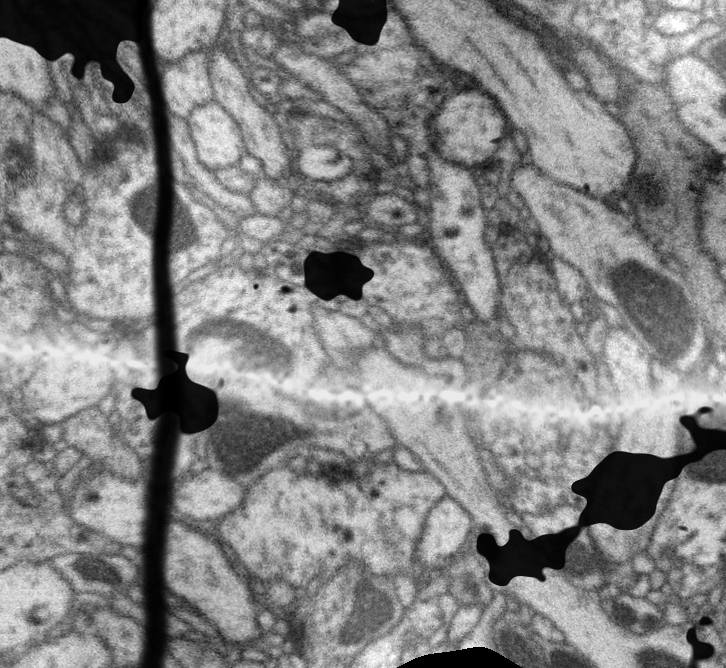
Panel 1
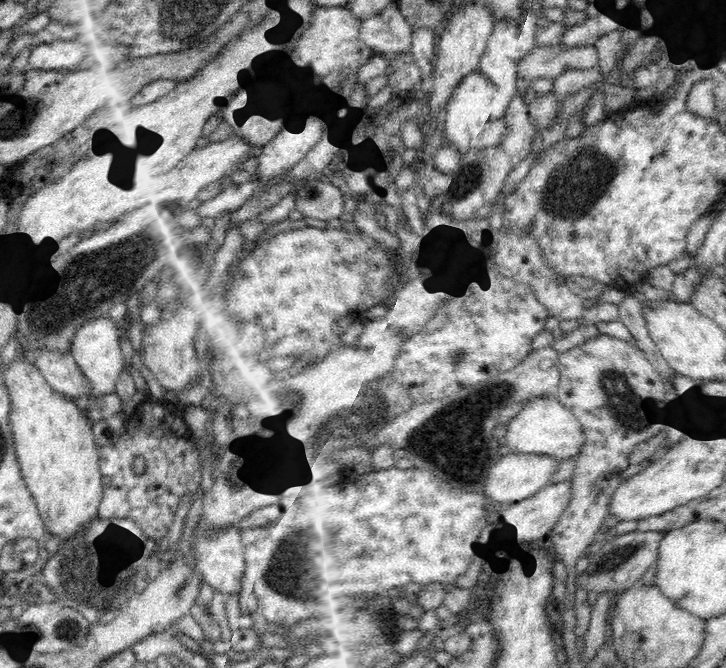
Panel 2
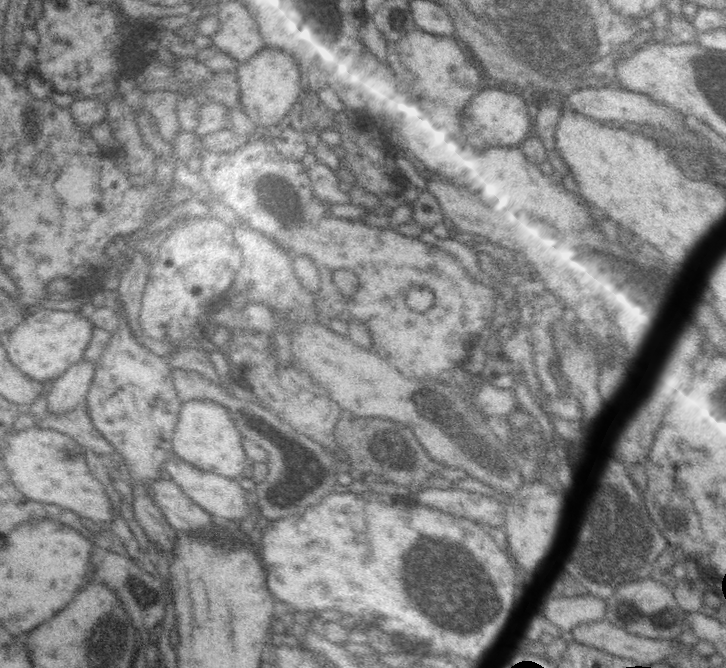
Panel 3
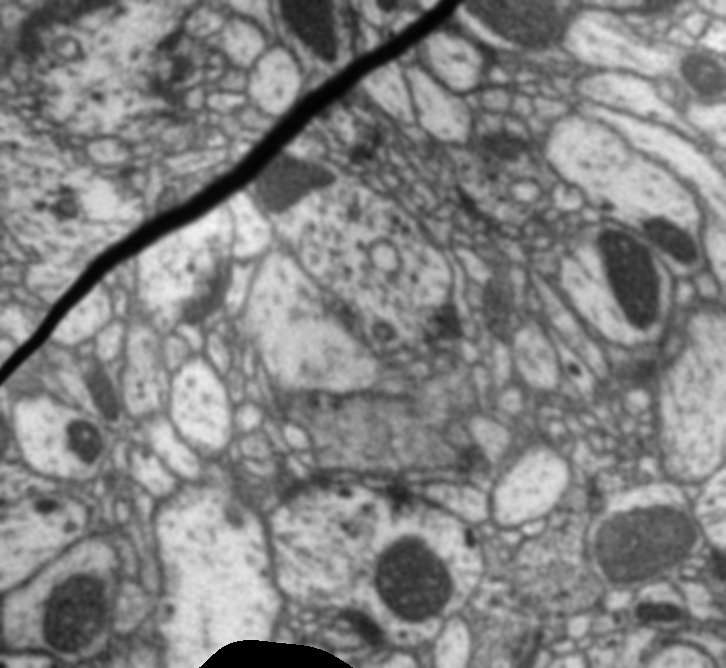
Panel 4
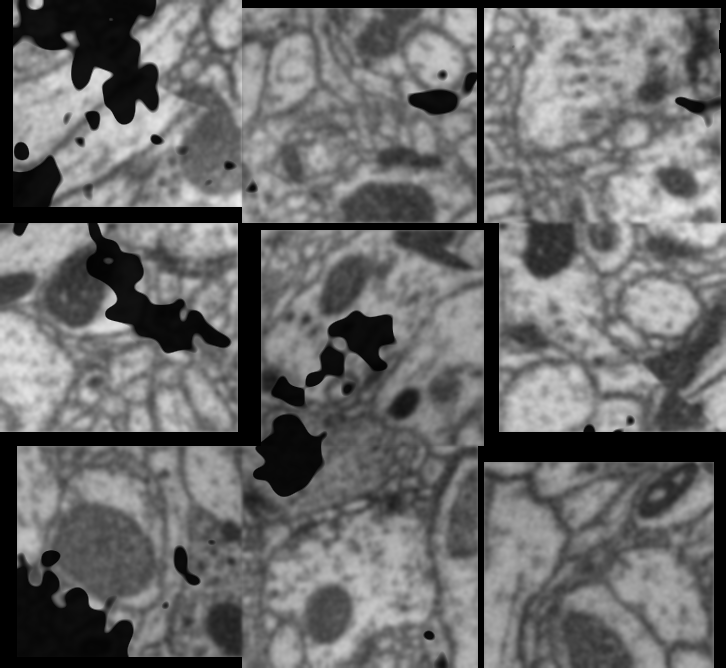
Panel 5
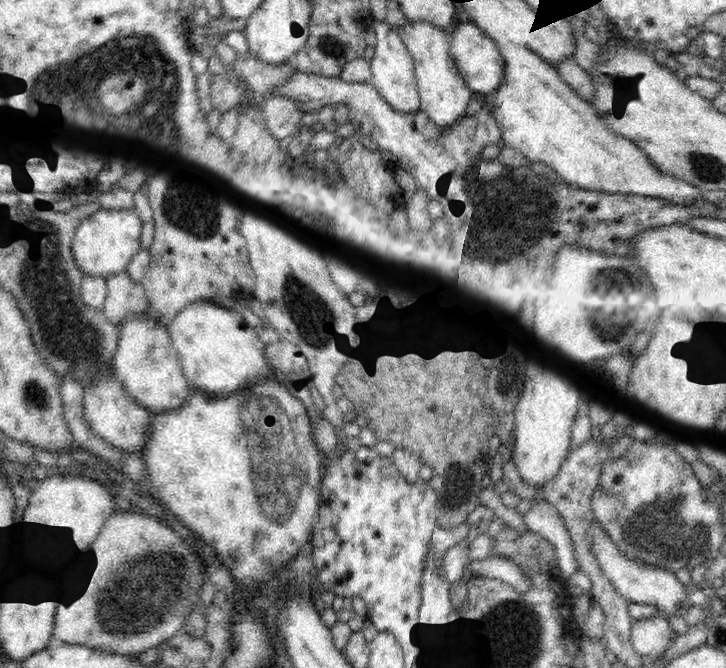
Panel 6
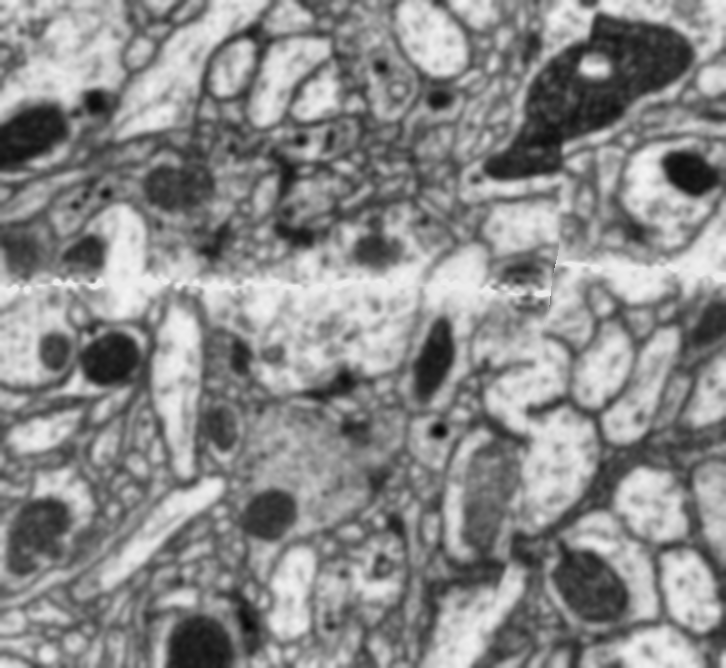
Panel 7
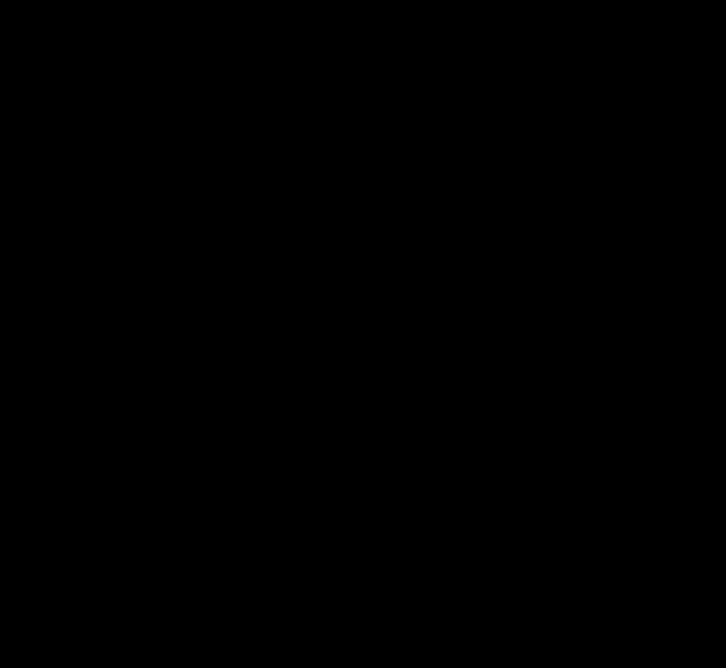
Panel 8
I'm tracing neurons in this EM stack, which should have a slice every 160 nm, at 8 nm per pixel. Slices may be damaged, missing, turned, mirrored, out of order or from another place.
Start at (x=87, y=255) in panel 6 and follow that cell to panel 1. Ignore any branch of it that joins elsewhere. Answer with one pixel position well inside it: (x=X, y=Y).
(x=74, y=380)

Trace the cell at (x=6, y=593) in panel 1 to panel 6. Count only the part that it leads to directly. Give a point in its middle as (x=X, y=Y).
(x=63, y=514)

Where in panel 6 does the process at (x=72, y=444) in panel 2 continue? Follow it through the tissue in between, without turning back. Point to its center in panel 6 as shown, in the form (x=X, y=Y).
(x=681, y=383)

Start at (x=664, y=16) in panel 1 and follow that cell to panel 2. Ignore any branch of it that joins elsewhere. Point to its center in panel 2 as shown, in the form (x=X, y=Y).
(x=64, y=55)

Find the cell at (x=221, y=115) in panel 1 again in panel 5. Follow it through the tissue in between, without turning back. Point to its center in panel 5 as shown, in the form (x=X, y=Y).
(x=436, y=60)

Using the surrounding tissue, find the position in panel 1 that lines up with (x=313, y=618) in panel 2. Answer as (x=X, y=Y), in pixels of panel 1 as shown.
(x=386, y=601)

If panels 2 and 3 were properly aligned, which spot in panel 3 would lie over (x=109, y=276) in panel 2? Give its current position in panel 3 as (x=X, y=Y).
(x=636, y=293)

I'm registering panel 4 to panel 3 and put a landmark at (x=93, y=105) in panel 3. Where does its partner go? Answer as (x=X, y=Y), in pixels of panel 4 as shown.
(x=109, y=134)

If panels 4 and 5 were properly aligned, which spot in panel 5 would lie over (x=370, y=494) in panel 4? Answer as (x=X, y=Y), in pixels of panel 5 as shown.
(x=349, y=517)

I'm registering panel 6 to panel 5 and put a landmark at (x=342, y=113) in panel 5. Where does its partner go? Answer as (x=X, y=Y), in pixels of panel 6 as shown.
(x=350, y=120)

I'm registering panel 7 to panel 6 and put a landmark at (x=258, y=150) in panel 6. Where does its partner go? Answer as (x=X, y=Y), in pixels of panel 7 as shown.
(x=452, y=172)

